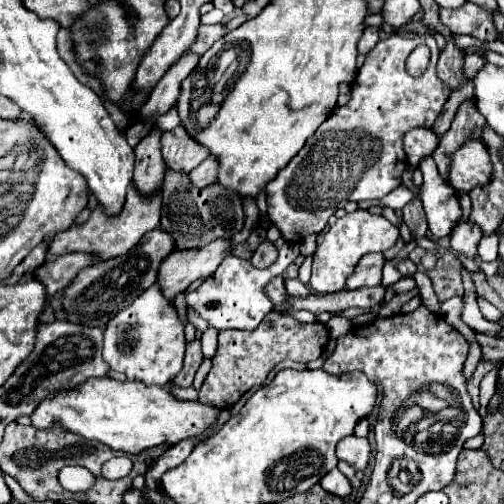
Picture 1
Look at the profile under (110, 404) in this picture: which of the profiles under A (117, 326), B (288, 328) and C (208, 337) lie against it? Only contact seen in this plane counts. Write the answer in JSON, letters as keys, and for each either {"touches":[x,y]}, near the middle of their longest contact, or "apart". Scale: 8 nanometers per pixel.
{"A":{"touches":[147,384]},"B":{"touches":[209,404]},"C":"apart"}

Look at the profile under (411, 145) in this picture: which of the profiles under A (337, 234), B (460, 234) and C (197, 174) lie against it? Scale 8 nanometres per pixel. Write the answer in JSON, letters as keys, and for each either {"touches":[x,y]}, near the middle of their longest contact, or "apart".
{"A":"apart","B":"apart","C":"apart"}

